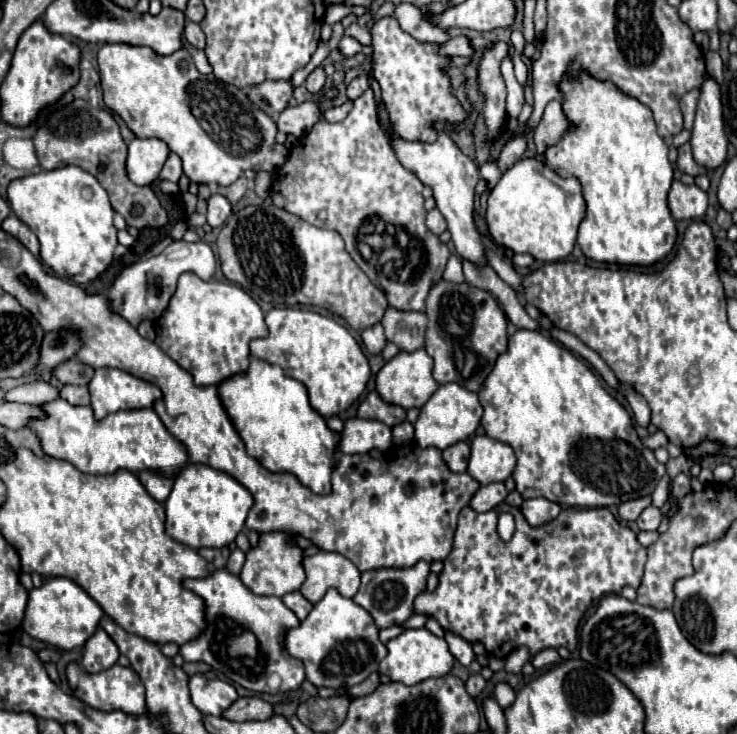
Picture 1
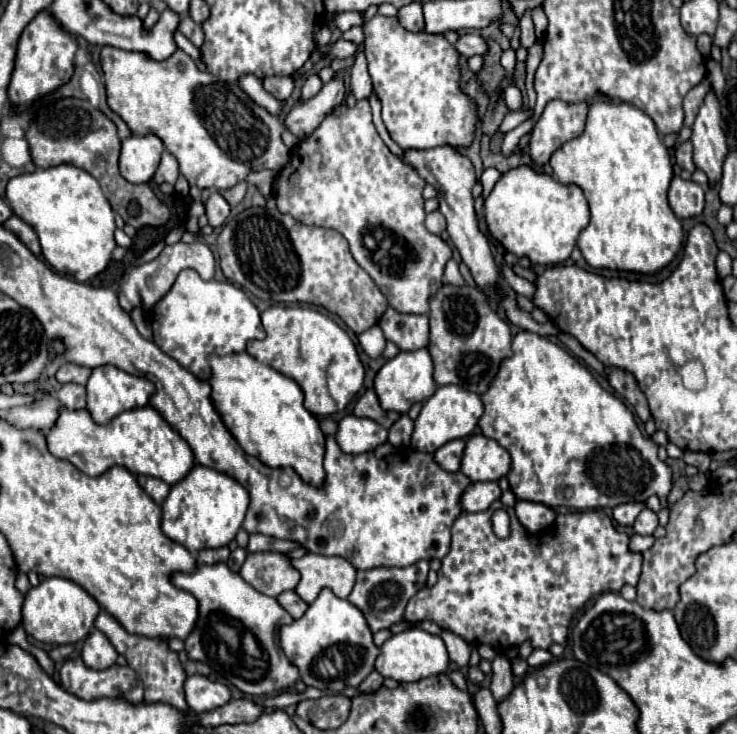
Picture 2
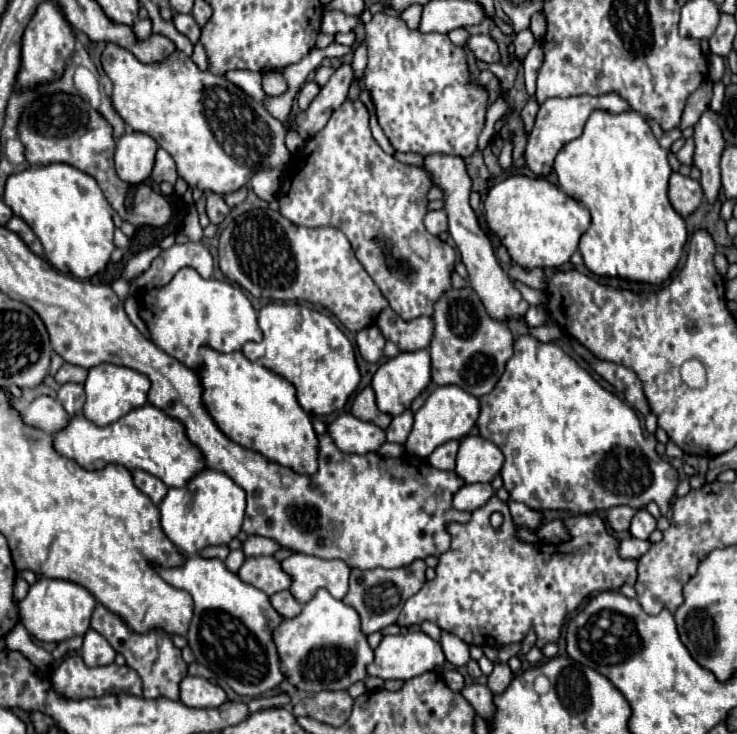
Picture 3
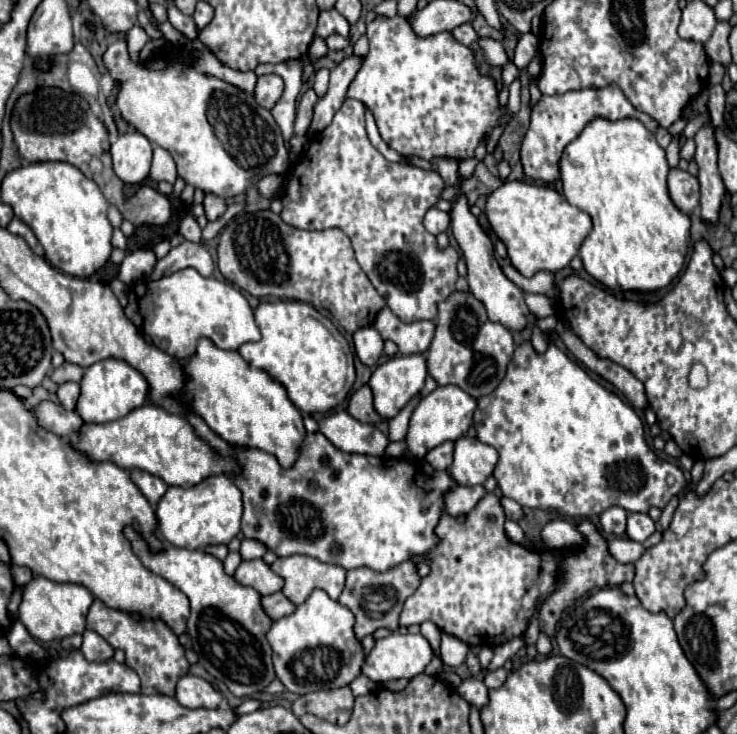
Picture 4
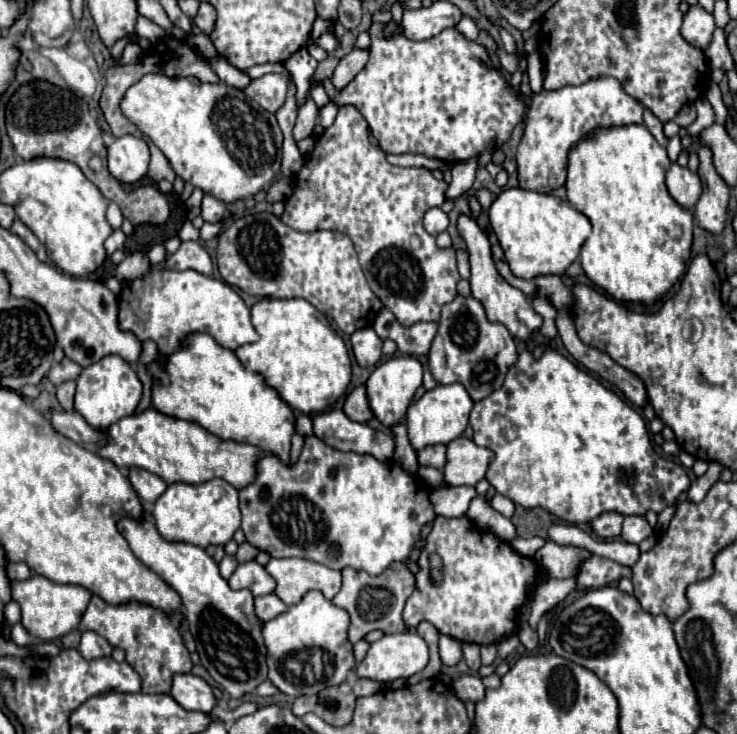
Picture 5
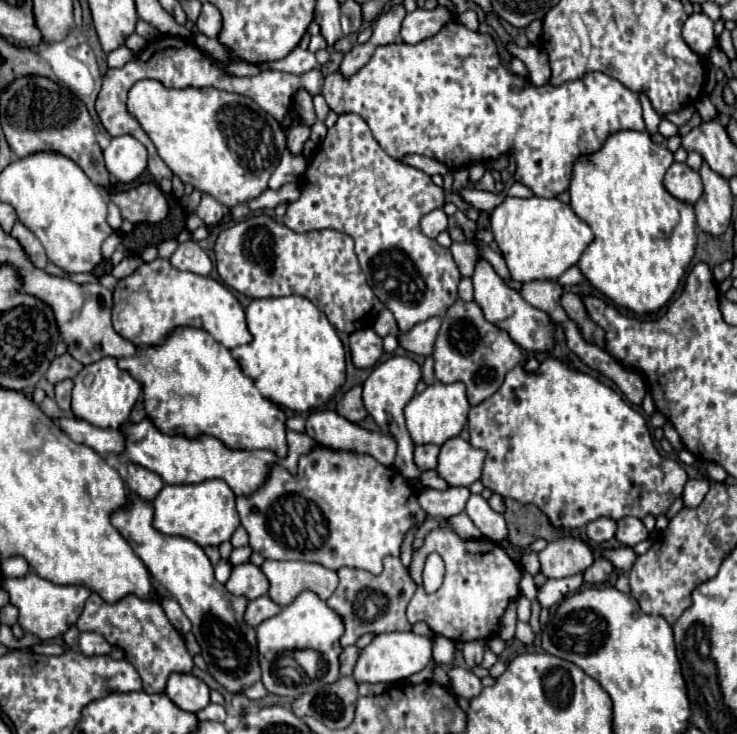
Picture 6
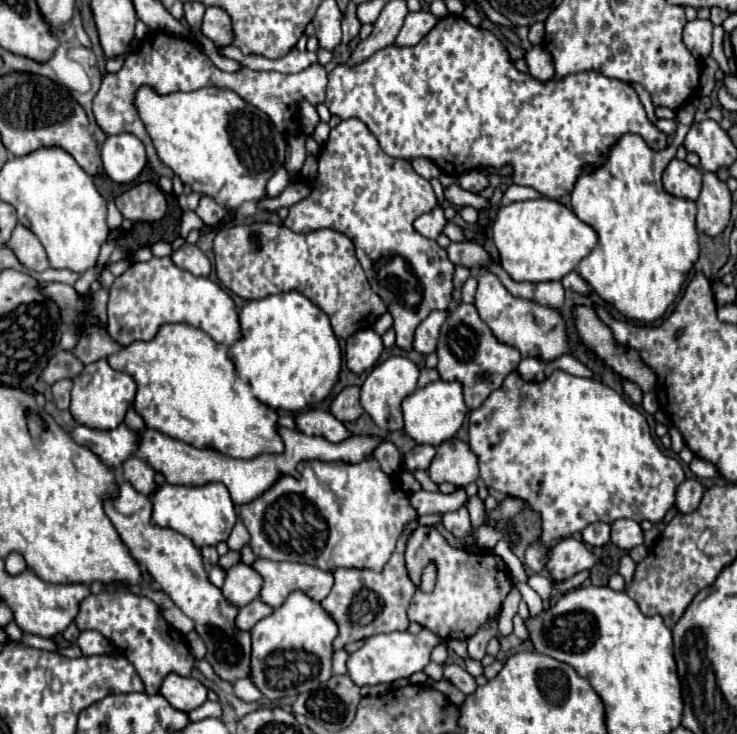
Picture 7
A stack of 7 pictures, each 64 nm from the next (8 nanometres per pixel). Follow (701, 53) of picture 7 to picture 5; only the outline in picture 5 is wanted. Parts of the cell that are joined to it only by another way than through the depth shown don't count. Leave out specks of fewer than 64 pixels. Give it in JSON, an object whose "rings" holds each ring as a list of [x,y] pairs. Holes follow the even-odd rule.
{"rings":[[[696,4],[696,6],[688,8],[688,12],[684,16],[684,22],[682,22],[682,28],[680,28],[680,34],[692,46],[706,48],[712,40],[714,28],[716,28],[714,16],[710,12],[706,12],[702,6]]]}

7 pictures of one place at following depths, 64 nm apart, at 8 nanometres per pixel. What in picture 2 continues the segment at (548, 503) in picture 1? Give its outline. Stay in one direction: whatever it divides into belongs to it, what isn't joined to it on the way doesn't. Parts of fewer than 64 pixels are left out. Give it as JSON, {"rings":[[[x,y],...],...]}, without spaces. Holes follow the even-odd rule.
{"rings":[[[522,500],[516,504],[516,514],[530,532],[542,532],[544,528],[552,526],[556,518],[554,508],[542,502],[528,502],[528,500]]]}

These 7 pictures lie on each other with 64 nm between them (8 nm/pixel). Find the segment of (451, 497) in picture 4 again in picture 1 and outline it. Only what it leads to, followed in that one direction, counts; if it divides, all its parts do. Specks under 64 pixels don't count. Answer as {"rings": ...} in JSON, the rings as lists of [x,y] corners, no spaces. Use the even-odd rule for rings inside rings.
{"rings":[[[496,482],[496,484],[486,484],[480,486],[480,490],[474,494],[474,498],[470,500],[470,506],[476,512],[488,512],[492,508],[496,508],[498,504],[502,504],[508,496],[508,490],[504,486],[504,482]]]}

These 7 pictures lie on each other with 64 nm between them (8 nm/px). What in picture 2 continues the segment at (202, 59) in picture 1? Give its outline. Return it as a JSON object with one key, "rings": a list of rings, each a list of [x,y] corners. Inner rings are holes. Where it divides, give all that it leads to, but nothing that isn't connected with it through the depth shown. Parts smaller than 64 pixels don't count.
{"rings":[[[176,32],[176,34],[174,34],[174,40],[176,40],[178,48],[182,48],[182,50],[198,64],[198,68],[204,72],[204,70],[206,70],[206,64],[204,64],[204,60],[202,60],[202,52],[200,52],[200,50],[198,50],[182,32]]]}

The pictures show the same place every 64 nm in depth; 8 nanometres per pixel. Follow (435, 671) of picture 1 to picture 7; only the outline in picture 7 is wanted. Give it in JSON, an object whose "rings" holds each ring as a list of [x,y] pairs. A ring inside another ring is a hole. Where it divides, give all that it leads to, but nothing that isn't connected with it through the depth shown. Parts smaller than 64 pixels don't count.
{"rings":[[[426,628],[420,634],[410,632],[390,632],[390,634],[376,634],[366,640],[366,644],[356,650],[348,660],[348,674],[358,686],[374,686],[374,684],[392,684],[400,678],[410,678],[414,672],[424,670],[430,662],[432,648],[442,642],[440,636],[428,632]]]}

